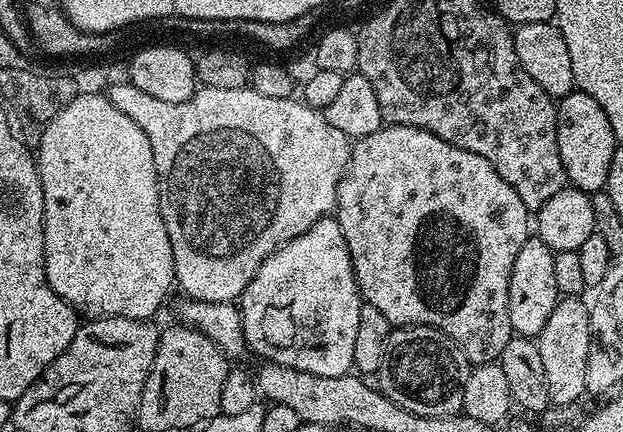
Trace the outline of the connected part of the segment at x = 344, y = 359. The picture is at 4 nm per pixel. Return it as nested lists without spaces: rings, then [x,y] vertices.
[[[329,215],[321,219],[316,225],[311,225],[300,237],[295,237],[293,241],[288,241],[280,249],[273,251],[268,258],[258,267],[254,279],[246,287],[244,294],[238,299],[238,308],[242,327],[244,328],[244,340],[247,348],[252,349],[258,356],[264,357],[265,362],[273,365],[285,365],[294,367],[298,371],[310,371],[314,375],[326,375],[327,377],[346,377],[353,372],[352,360],[354,359],[354,338],[358,331],[358,311],[362,304],[360,289],[356,286],[356,273],[352,269],[350,251],[346,247],[346,239],[342,235],[342,227],[337,223],[335,216]]]

